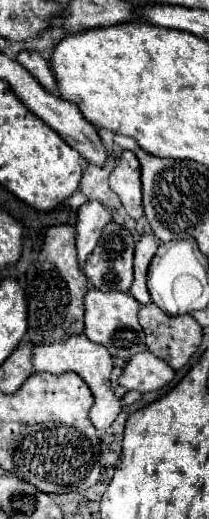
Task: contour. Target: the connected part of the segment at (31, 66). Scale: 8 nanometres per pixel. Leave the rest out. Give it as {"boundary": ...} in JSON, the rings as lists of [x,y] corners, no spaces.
{"boundary":[[[21,50],[17,54],[17,62],[23,68],[27,68],[31,72],[31,76],[35,76],[43,84],[45,90],[49,90],[49,92],[55,90],[55,78],[53,78],[53,74],[49,70],[49,62],[39,52],[35,52],[35,50]]]}

